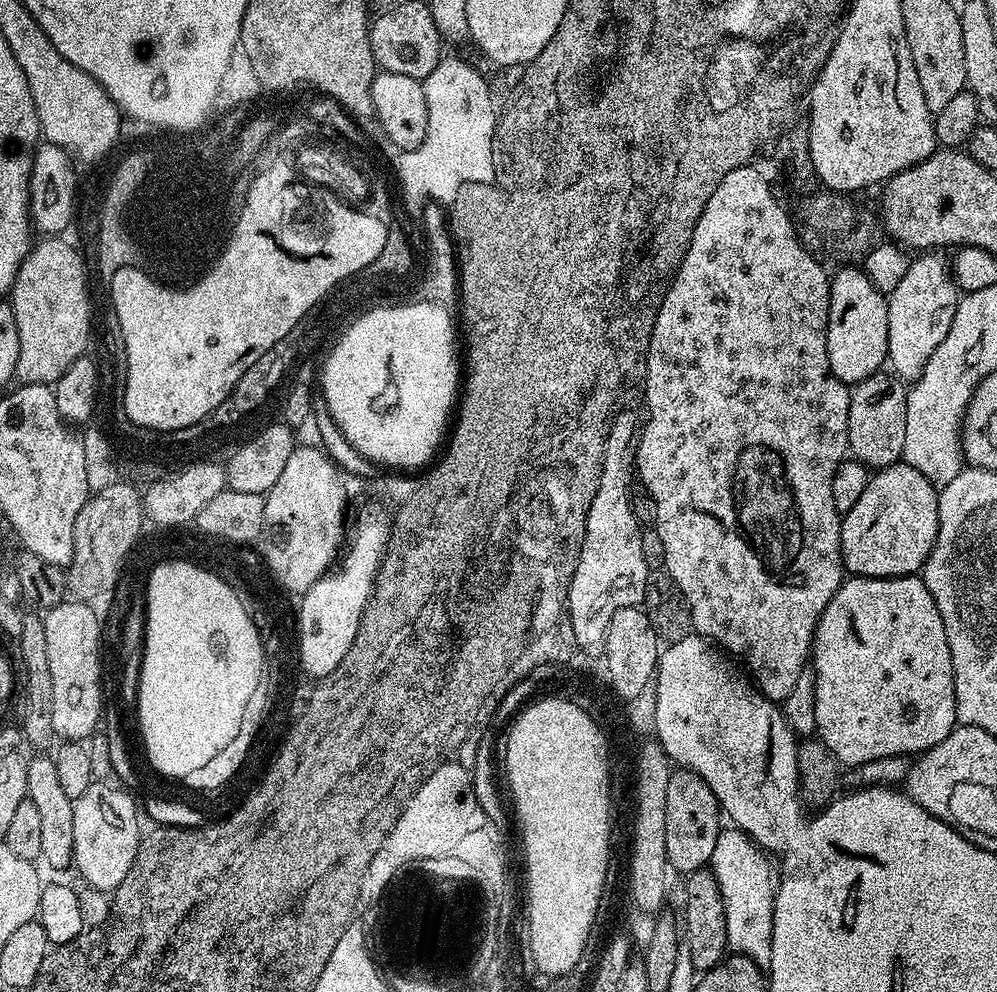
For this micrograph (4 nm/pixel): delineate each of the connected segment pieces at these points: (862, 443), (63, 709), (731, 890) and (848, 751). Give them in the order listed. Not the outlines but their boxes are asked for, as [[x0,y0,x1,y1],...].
[[848,370,906,470],[42,598,105,742],[710,826,777,970],[810,575,957,766]]

